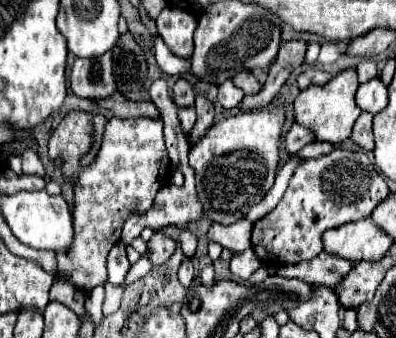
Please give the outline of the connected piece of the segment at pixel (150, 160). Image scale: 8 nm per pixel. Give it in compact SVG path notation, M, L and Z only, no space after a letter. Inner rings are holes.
M107 119L103 143L89 167L73 185L73 247L57 255L57 275L81 291L107 281L107 255L119 243L123 221L131 213L145 213L157 191L169 181L169 155L163 141L161 119Z

